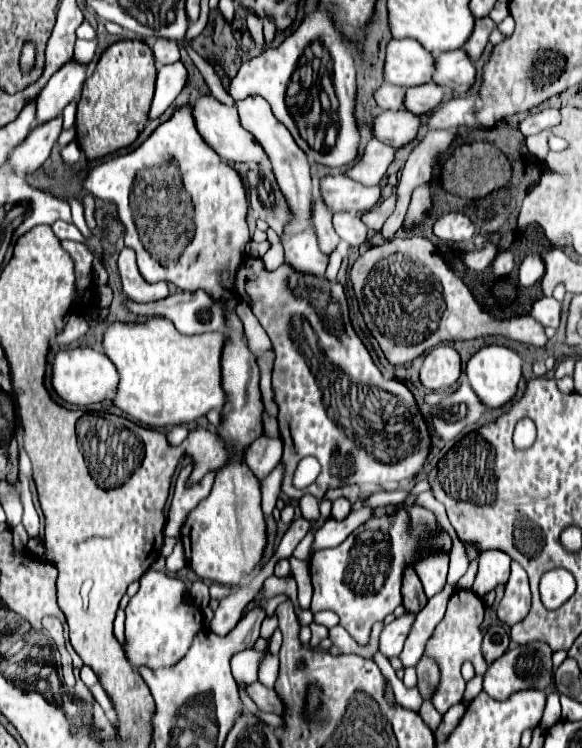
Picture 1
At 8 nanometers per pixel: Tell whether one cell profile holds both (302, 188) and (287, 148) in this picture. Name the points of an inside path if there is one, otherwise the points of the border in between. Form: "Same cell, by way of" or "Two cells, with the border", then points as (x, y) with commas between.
Same cell, by way of (295, 168)

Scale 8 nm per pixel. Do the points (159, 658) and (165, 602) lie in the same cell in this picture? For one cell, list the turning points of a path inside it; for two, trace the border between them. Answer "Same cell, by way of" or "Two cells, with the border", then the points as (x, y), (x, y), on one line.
Same cell, by way of (169, 646)

